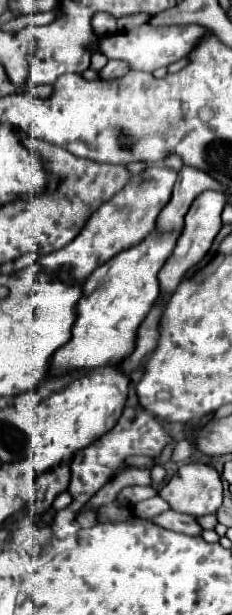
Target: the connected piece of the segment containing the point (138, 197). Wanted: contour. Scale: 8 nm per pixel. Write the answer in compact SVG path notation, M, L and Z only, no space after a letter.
M148 166L142 174L132 176L128 186L124 186L120 192L116 192L114 198L104 202L90 216L84 230L78 234L78 238L72 244L68 244L64 250L58 250L56 254L42 256L40 264L46 270L52 268L52 272L56 272L56 268L62 268L62 266L70 264L72 270L68 274L64 274L64 278L68 282L82 284L84 278L88 278L88 274L92 274L92 270L96 270L96 266L102 266L116 252L126 250L128 246L144 240L146 234L150 234L154 230L160 210L168 204L168 200L172 196L174 182L176 182L176 172L174 170Z

